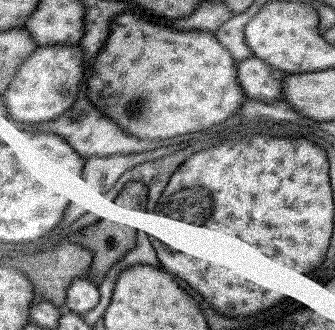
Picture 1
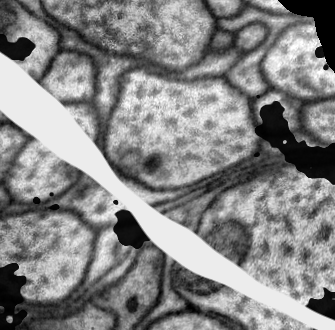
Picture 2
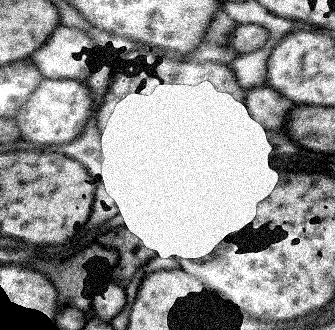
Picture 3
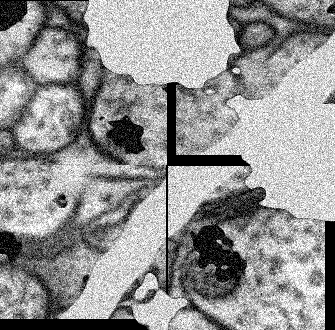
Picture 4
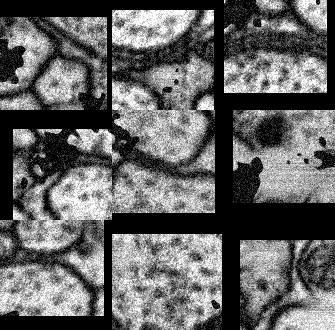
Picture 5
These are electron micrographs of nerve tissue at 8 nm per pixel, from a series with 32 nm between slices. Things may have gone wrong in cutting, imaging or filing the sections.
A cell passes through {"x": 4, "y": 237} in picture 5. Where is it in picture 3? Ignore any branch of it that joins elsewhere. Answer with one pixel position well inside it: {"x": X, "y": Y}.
{"x": 1, "y": 131}

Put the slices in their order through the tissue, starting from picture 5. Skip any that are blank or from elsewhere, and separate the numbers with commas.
5, 1, 2, 4, 3

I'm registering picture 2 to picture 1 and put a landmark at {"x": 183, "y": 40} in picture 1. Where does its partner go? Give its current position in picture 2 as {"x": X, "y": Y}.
{"x": 196, "y": 91}

